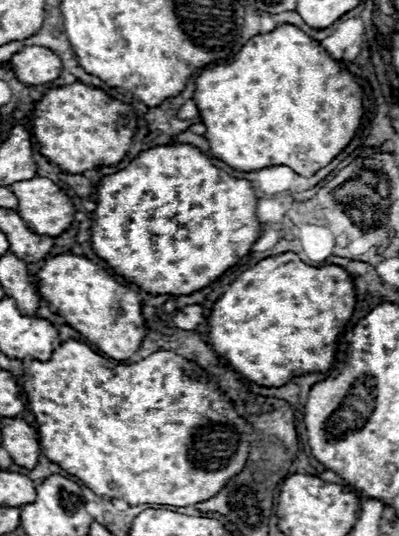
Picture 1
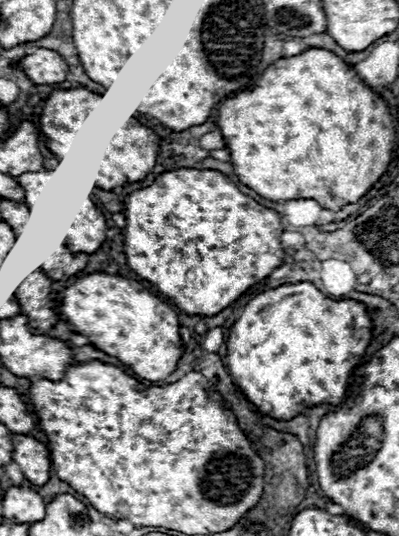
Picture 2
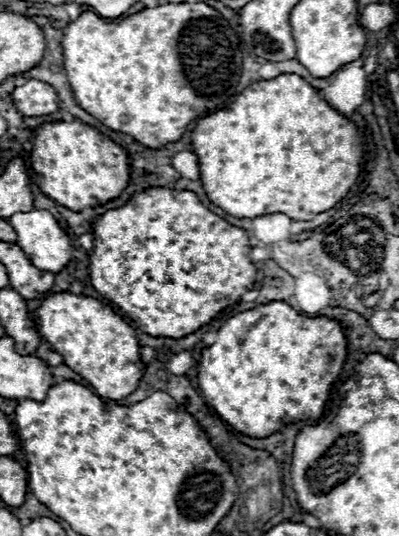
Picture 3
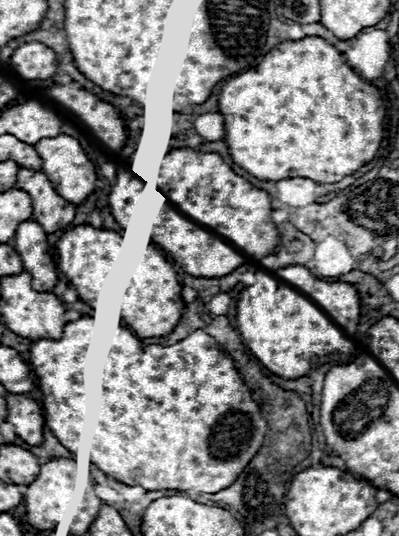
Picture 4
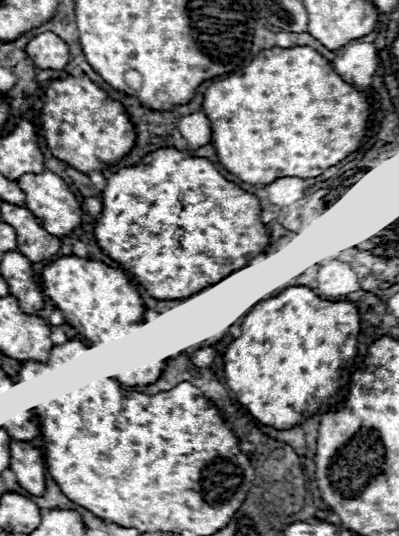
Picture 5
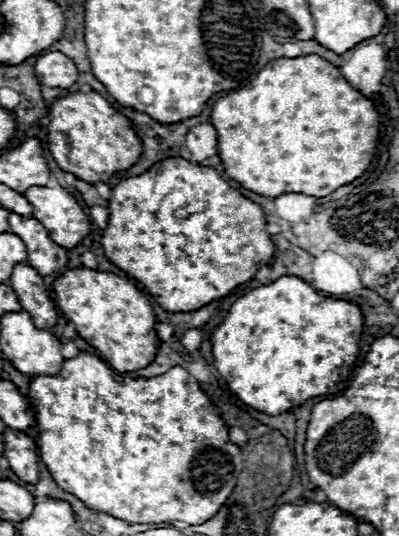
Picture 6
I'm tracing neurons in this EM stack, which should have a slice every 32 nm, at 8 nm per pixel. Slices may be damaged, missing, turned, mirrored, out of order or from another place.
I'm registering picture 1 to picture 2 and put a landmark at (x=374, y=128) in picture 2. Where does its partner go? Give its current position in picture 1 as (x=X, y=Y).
(x=341, y=97)

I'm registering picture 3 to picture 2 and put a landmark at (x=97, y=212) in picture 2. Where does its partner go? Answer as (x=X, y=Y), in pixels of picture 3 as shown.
(x=63, y=231)

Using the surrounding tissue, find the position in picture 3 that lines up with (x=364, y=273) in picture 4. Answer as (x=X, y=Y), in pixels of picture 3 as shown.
(x=348, y=310)

